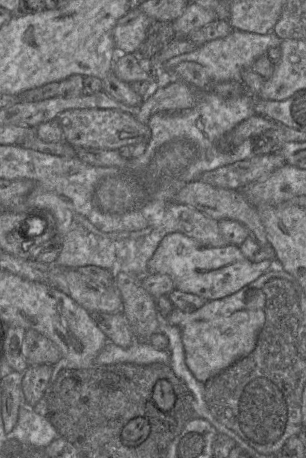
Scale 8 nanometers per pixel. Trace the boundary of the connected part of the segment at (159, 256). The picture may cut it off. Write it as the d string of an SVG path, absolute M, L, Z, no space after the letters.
M182 232L167 234L148 262L149 273L166 274L173 280L175 289L198 295L207 301L221 299L239 291L270 268L280 268L277 259L249 261L238 245L206 247Z

